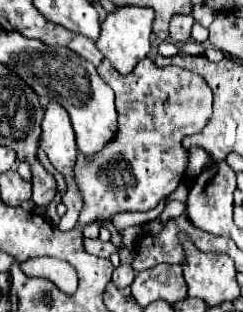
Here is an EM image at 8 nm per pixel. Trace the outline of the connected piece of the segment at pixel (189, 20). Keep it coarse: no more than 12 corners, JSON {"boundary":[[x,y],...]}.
{"boundary":[[173,16],[169,36],[183,44],[191,36],[193,16]]}

